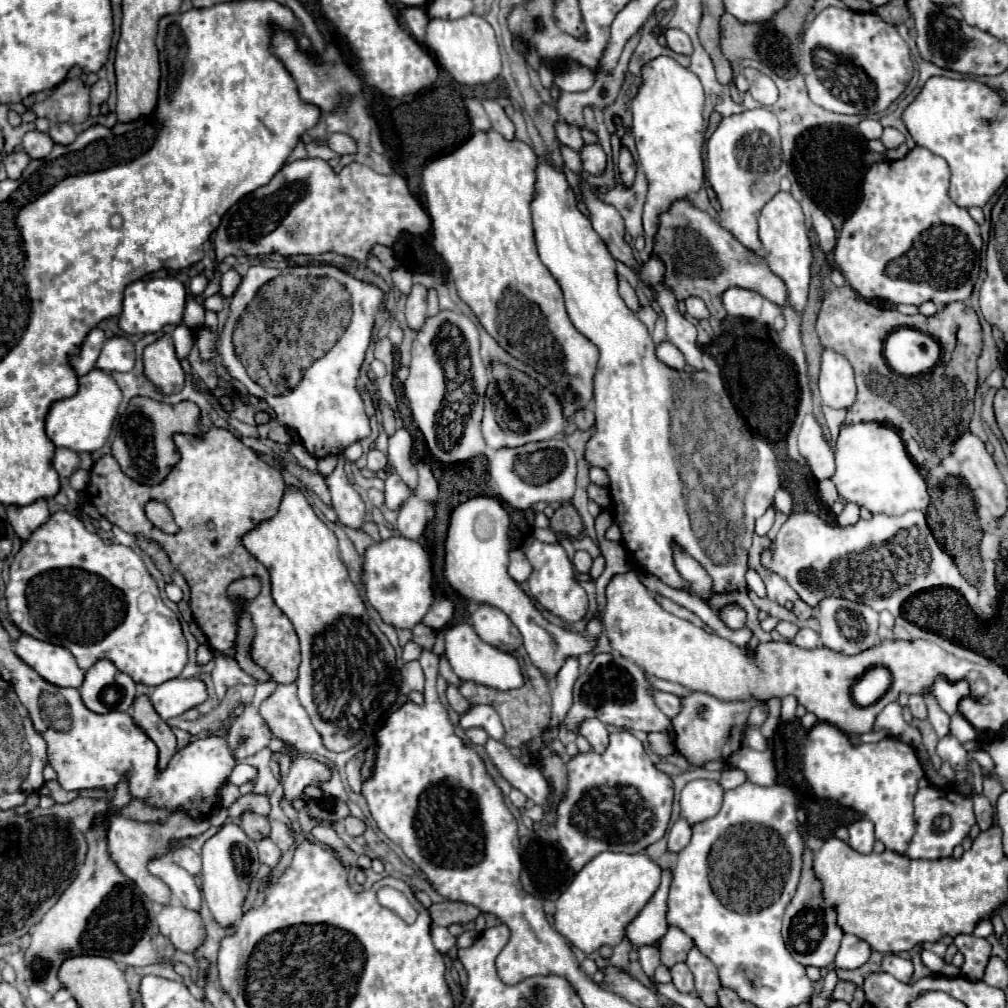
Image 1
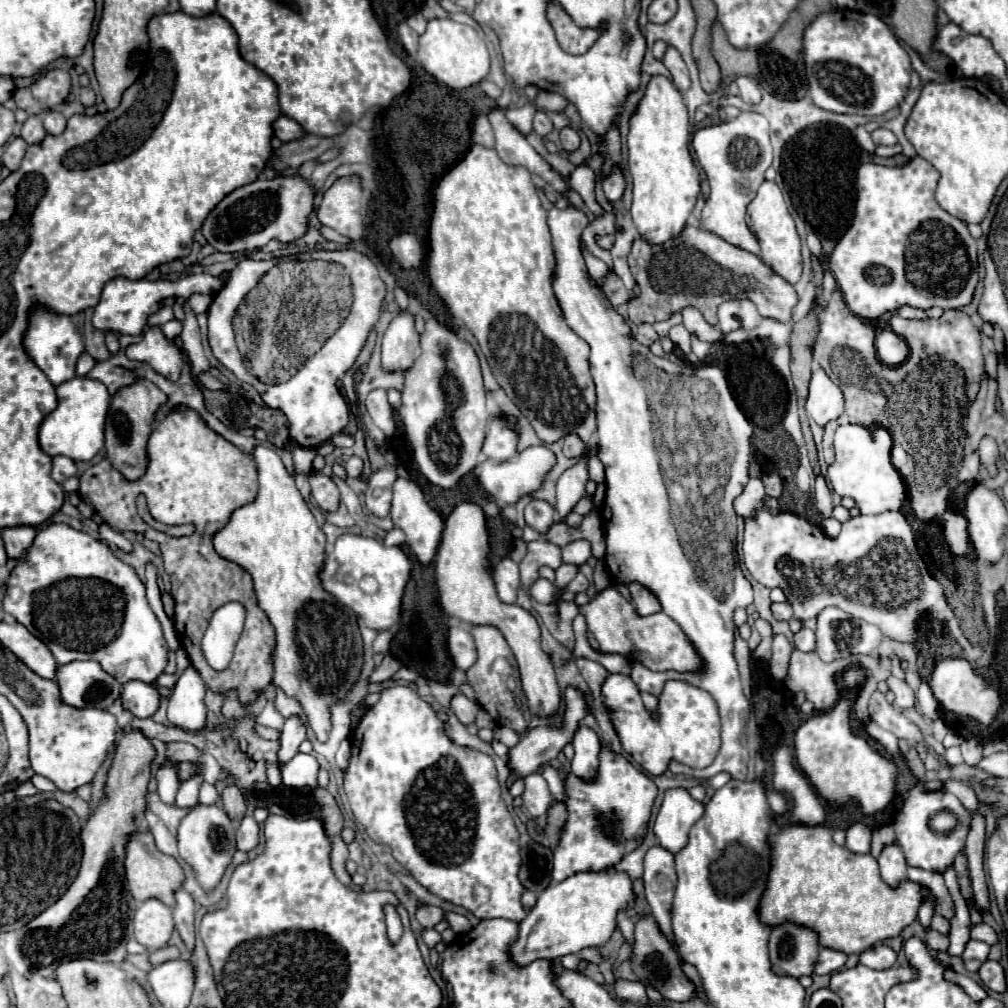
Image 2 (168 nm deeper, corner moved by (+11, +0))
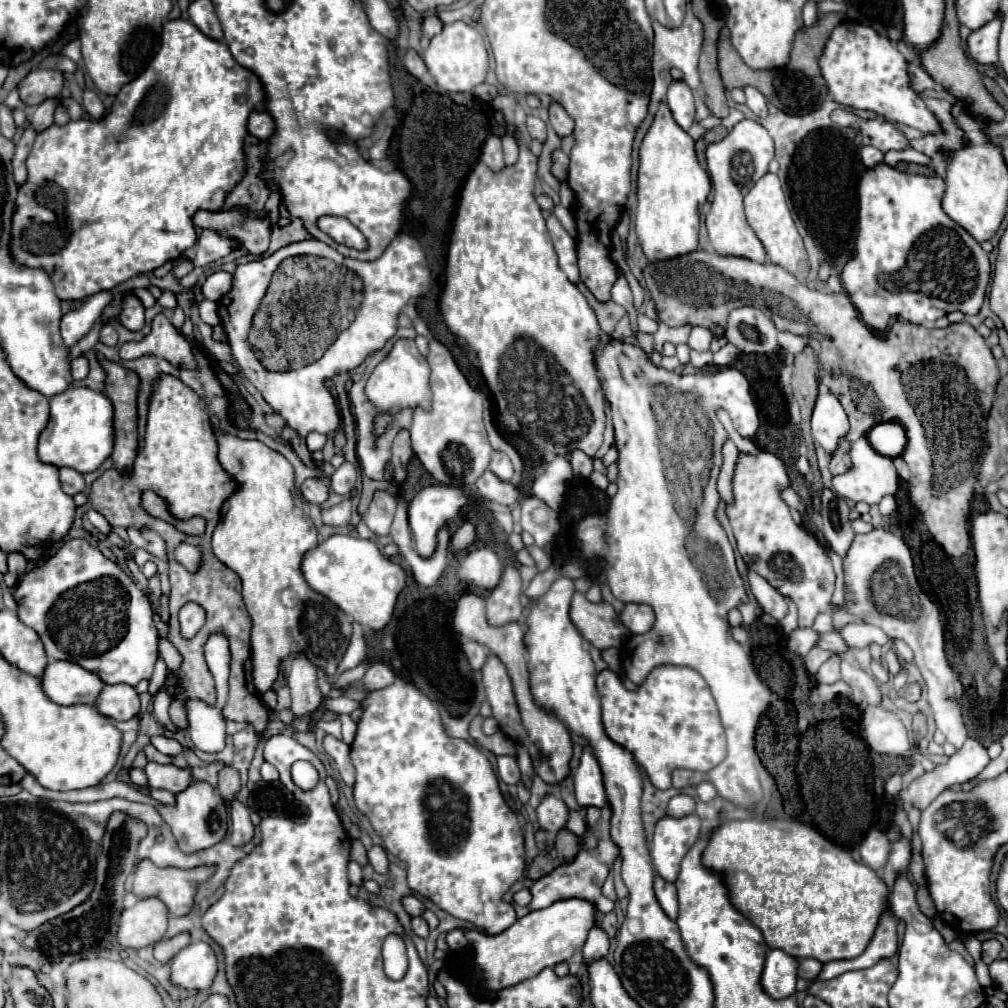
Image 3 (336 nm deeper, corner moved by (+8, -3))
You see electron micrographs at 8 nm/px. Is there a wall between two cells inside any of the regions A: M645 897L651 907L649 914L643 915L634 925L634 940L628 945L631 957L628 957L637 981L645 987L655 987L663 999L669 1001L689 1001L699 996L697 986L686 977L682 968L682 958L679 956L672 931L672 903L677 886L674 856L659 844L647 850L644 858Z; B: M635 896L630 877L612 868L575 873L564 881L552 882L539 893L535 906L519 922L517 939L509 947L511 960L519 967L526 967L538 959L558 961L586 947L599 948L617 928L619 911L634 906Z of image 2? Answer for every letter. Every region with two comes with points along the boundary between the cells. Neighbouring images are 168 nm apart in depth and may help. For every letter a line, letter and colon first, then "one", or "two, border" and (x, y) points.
A: two, border (650, 912), (669, 943), (677, 950)
B: one

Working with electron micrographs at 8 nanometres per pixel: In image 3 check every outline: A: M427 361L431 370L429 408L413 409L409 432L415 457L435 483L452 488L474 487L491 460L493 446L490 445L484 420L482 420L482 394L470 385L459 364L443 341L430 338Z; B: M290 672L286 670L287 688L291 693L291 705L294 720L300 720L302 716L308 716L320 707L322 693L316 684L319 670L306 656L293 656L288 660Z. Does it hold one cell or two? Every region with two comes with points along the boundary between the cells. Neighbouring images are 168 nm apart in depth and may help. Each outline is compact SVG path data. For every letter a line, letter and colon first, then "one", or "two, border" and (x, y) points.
A: one
B: one

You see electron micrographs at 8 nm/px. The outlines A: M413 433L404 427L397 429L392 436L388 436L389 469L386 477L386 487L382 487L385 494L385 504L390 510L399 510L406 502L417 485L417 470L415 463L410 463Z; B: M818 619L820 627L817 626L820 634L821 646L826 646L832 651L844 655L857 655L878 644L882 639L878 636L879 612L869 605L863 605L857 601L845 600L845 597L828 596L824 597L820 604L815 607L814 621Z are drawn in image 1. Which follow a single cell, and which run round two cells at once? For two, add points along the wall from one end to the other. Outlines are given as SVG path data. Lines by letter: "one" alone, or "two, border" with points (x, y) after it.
A: two, border (390, 471), (392, 470), (413, 490)
B: one

